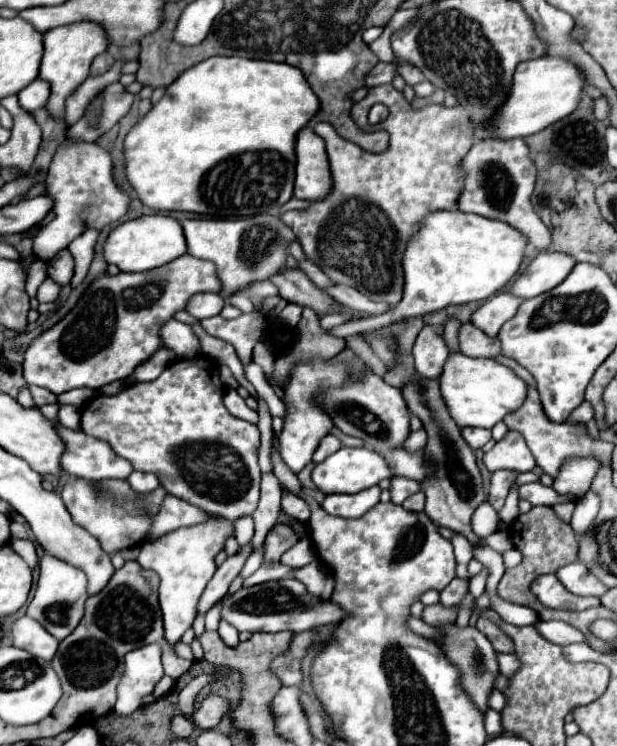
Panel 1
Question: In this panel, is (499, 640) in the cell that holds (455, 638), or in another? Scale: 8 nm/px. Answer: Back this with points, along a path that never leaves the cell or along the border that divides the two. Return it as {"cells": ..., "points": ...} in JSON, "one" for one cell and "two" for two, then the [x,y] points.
{"cells":"two","points":[[476,628],[480,631],[480,634],[485,635],[485,637],[489,639],[491,645],[493,646],[493,649],[496,652]]}

